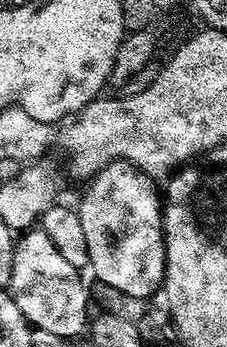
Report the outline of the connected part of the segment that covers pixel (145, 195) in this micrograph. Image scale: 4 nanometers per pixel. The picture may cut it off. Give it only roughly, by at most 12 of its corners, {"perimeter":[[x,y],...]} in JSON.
{"perimeter":[[112,160],[75,208],[96,279],[149,298],[165,278],[163,200]]}

